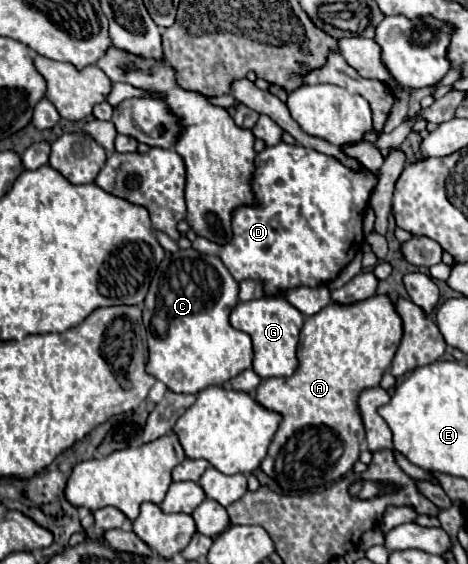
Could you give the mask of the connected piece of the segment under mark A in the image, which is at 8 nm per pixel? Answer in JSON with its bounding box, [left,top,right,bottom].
[256,273,402,493]

